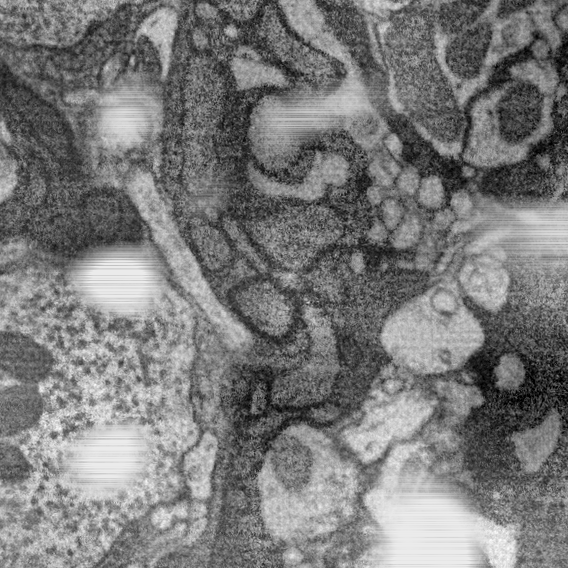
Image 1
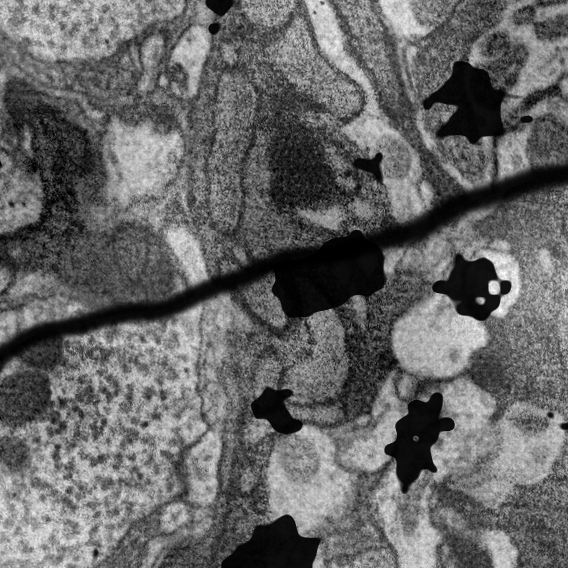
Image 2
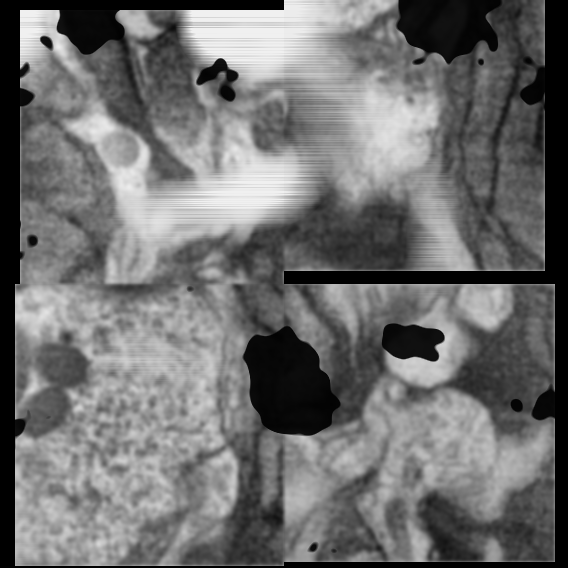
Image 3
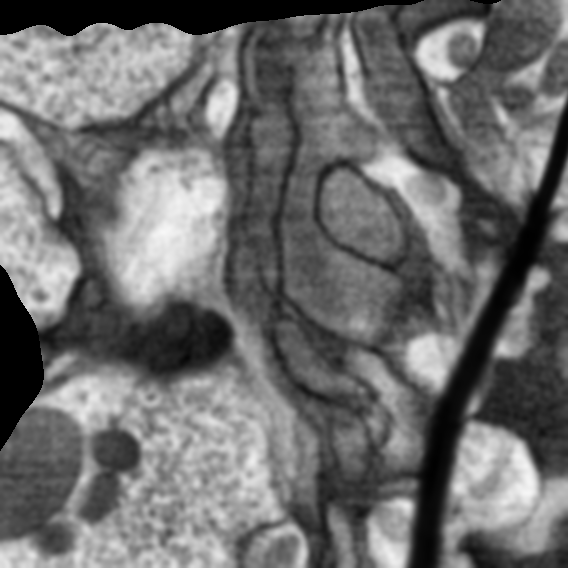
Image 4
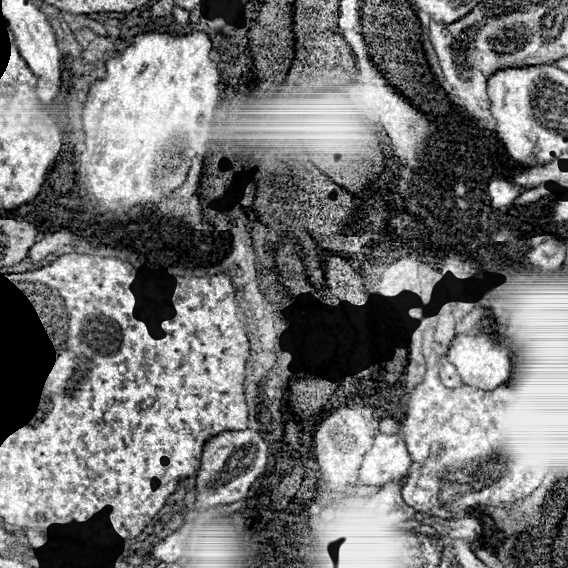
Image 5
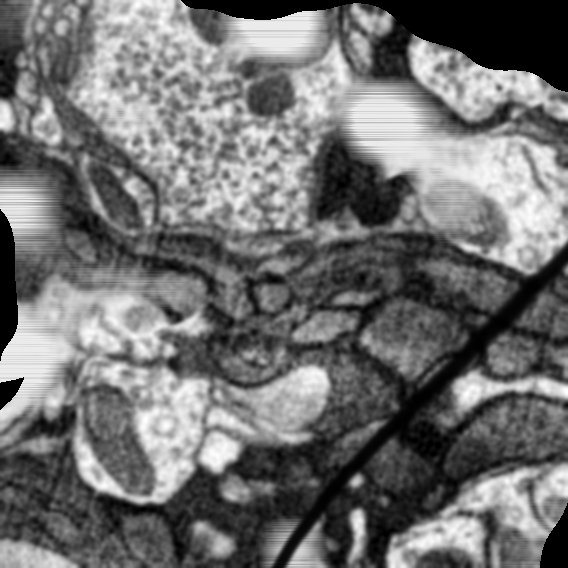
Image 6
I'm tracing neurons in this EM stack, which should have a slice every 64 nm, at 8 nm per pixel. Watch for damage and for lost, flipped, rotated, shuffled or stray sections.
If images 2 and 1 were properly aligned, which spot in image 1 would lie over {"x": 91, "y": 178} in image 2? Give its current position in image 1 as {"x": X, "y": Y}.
{"x": 65, "y": 156}

